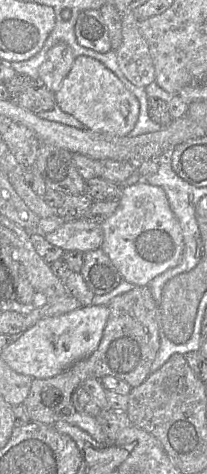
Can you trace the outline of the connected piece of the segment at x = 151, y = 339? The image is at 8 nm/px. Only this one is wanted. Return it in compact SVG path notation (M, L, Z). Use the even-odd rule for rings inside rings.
M136 286L132 290L114 297L109 302L108 308L109 308L109 316L108 316L108 319L107 319L107 322L106 322L106 325L105 325L105 328L103 331L101 341L97 347L97 349L90 356L88 356L87 358L82 359L80 361L77 361L76 363L71 365L68 369L66 369L65 371L63 371L62 373L60 373L54 377L46 378L46 379L33 378L28 396L26 397L26 399L23 402L24 408L26 409L26 412L30 418L30 421L40 422L40 423L47 424L47 425L53 425L55 422L60 421L60 420L66 421L72 425L75 425L75 426L81 428L84 431L86 431L97 442L106 441L105 434L103 433L103 430L102 430L97 418L95 416L89 415L89 414L85 413L84 411L82 411L81 408L79 407L79 405L77 404L76 390L79 387L81 387L82 383L85 380L91 379L91 378L101 379L104 376L114 376L118 379L121 379L121 380L127 382L132 388L140 385L151 374L150 368L151 368L151 365L152 365L152 363L156 357L156 354L159 350L159 347L160 347L160 337L159 337L159 329L158 329L158 323L157 323L156 304L155 304L155 301L153 299L153 296L152 296L151 291L148 286Z

